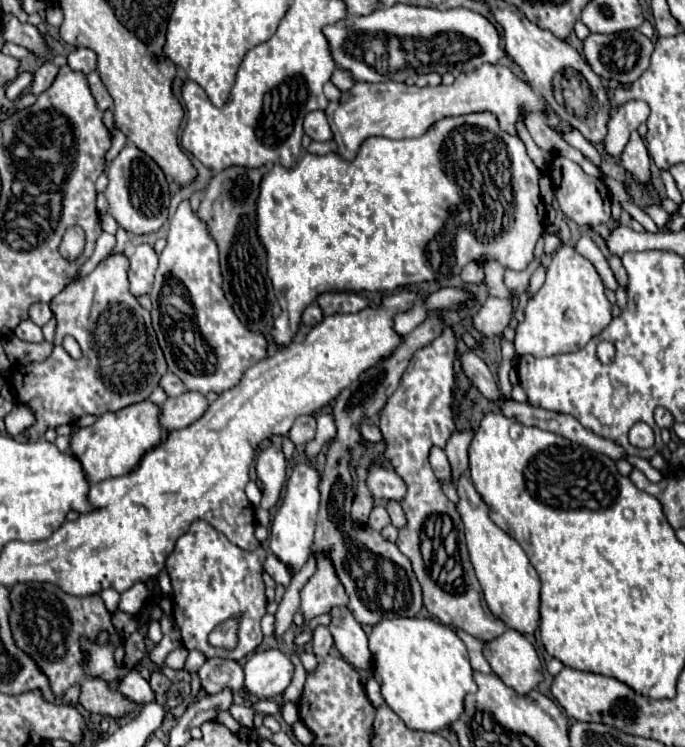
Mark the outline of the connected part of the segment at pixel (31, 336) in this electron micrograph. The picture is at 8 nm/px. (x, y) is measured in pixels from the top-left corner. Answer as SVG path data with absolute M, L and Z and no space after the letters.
M28 319L28 321L22 321L22 323L16 327L14 335L16 335L18 339L22 339L22 341L28 341L28 343L42 343L42 341L44 341L42 329L40 329L36 323L32 323L30 319Z

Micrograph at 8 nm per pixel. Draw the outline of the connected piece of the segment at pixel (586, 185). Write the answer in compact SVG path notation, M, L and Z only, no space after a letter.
M554 155L550 165L552 165L552 171L560 171L560 179L552 179L552 185L554 185L558 205L568 219L578 223L580 227L584 225L598 227L600 223L610 221L610 193L600 179L586 175L578 163L562 155Z

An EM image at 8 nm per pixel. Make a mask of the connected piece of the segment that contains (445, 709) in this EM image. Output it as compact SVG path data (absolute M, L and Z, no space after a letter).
M412 617L412 619L382 619L368 633L368 643L372 651L372 667L380 677L380 689L386 705L406 723L410 729L418 731L440 731L450 727L452 721L464 711L464 695L476 691L472 679L472 667L468 661L468 651L464 641L456 631L440 621L430 617Z

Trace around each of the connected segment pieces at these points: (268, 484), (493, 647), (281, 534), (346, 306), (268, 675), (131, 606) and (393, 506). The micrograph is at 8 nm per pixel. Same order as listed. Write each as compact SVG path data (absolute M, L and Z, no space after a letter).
M272 435L270 445L262 449L256 461L256 471L258 479L264 483L264 493L262 493L262 507L270 509L276 505L280 497L280 489L286 479L286 461L282 453L282 435Z
M506 629L500 637L484 643L492 671L514 691L526 695L542 681L542 665L532 643L514 629Z
M312 463L296 465L288 479L282 507L276 511L272 519L270 549L280 561L290 565L294 571L300 571L304 567L310 555L312 541L314 541L314 523L316 523L316 513L318 513L318 503L320 503L318 485L320 485L320 473Z
M322 293L316 299L316 303L324 315L356 313L356 311L368 307L368 301L356 293Z
M282 651L252 653L244 665L244 691L256 699L274 699L284 693L294 675L294 665Z
M134 583L128 591L124 591L120 595L118 609L124 611L124 613L128 613L128 615L138 615L140 609L142 609L142 605L144 605L144 601L148 599L148 593L150 591L148 591L146 583Z
M388 501L388 505L386 505L386 511L388 511L388 515L390 515L390 519L392 519L392 525L394 527L404 527L406 525L406 517L404 517L404 511L402 511L402 507L400 507L400 503L396 503L396 501Z

